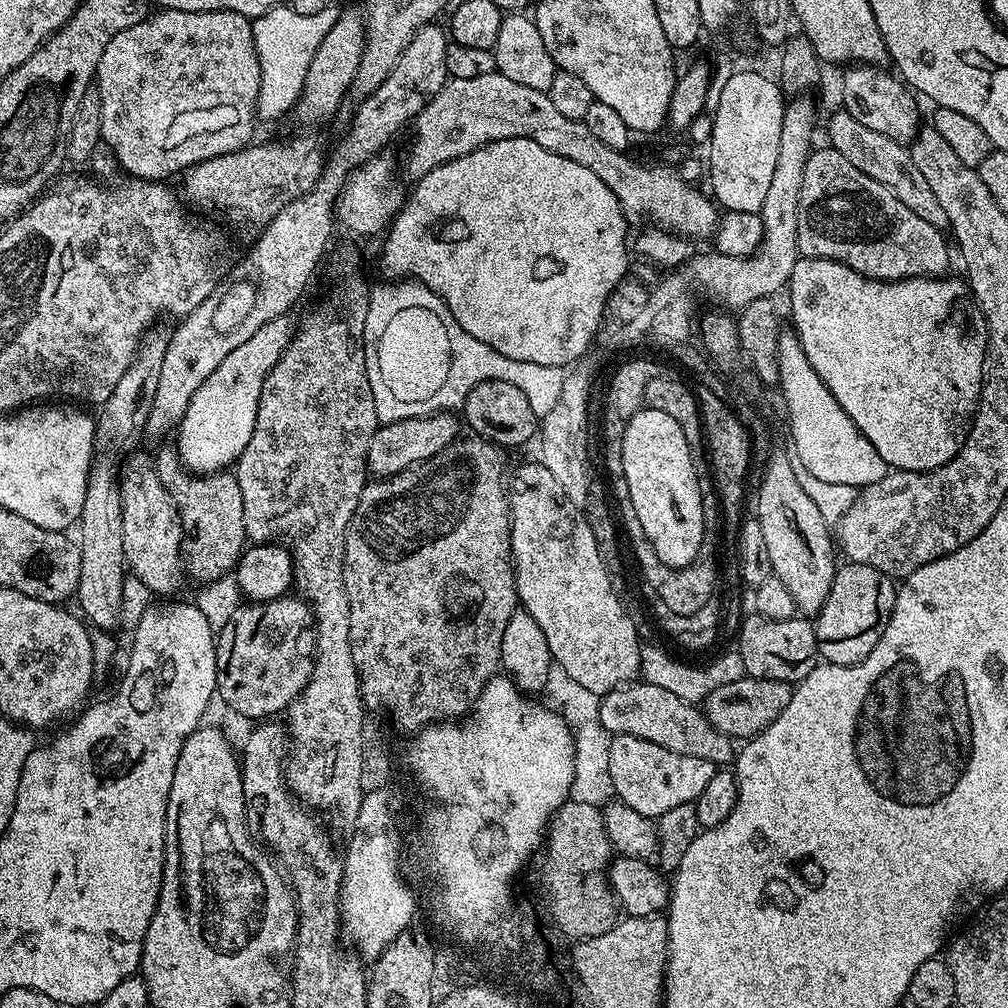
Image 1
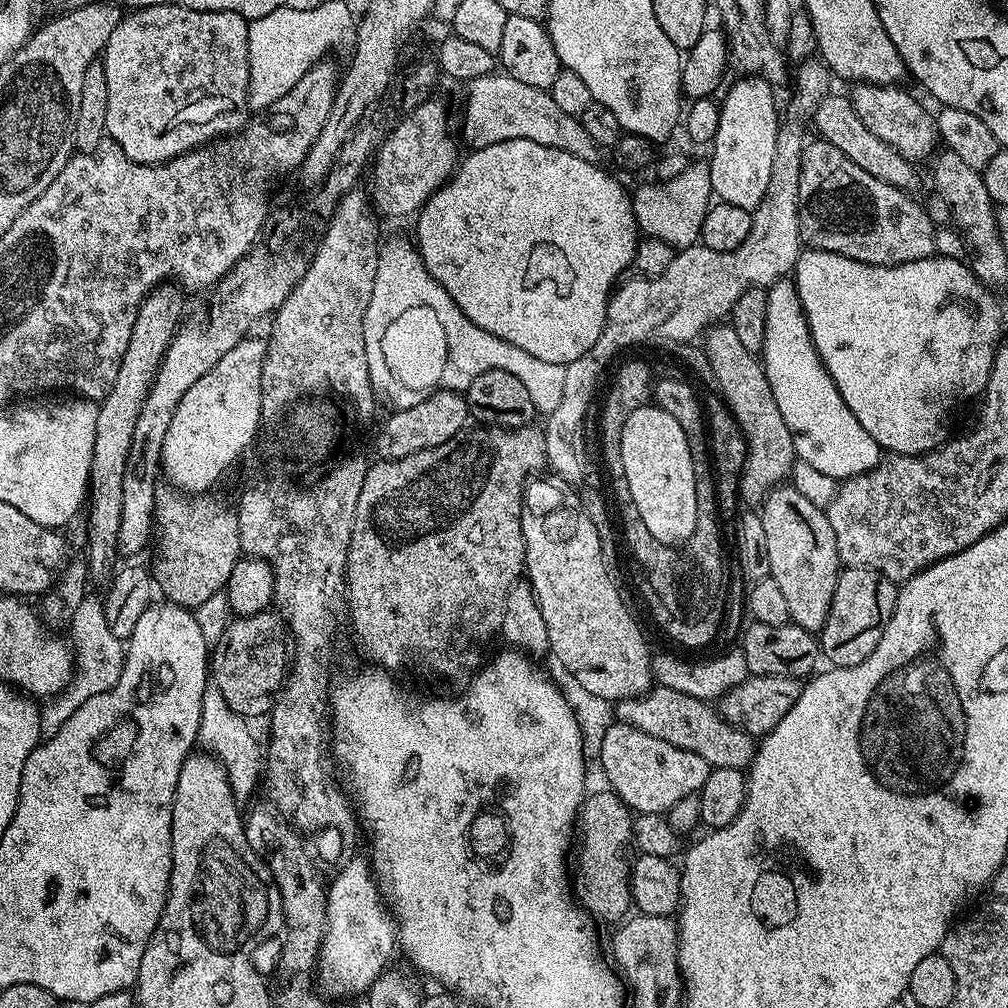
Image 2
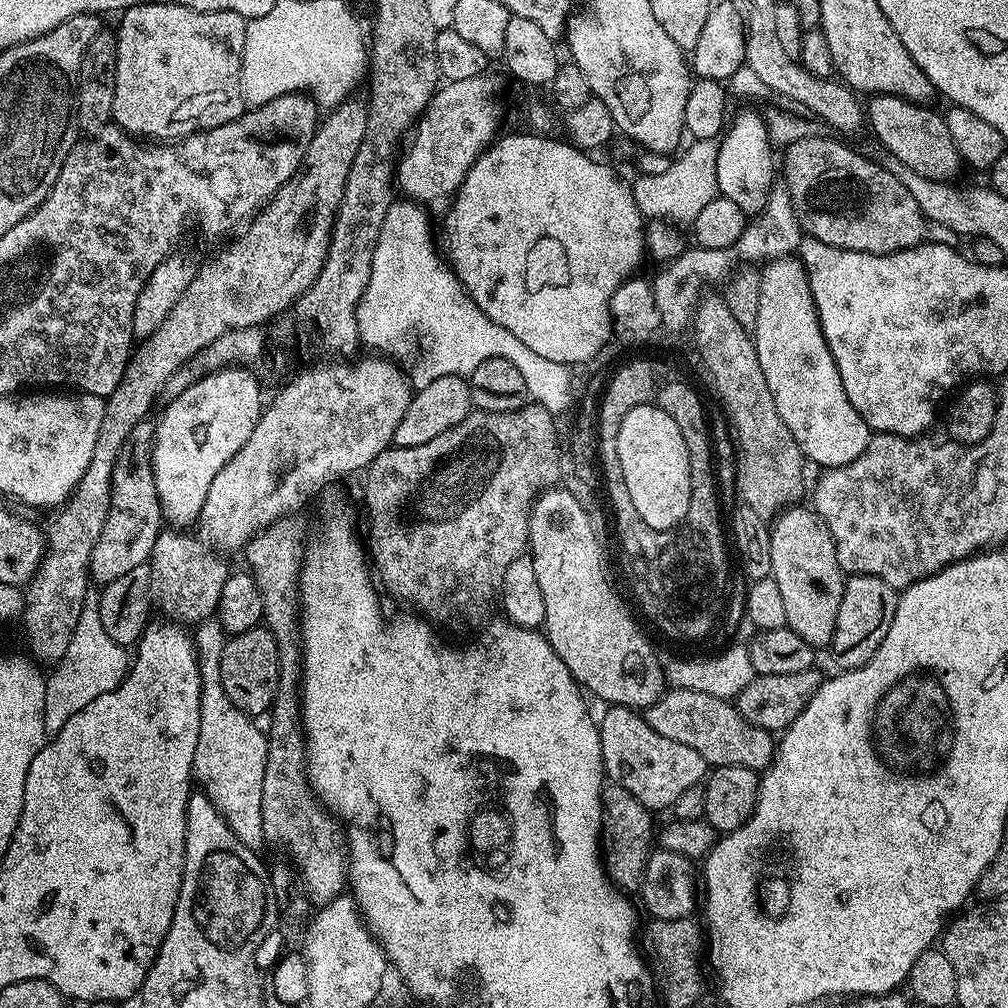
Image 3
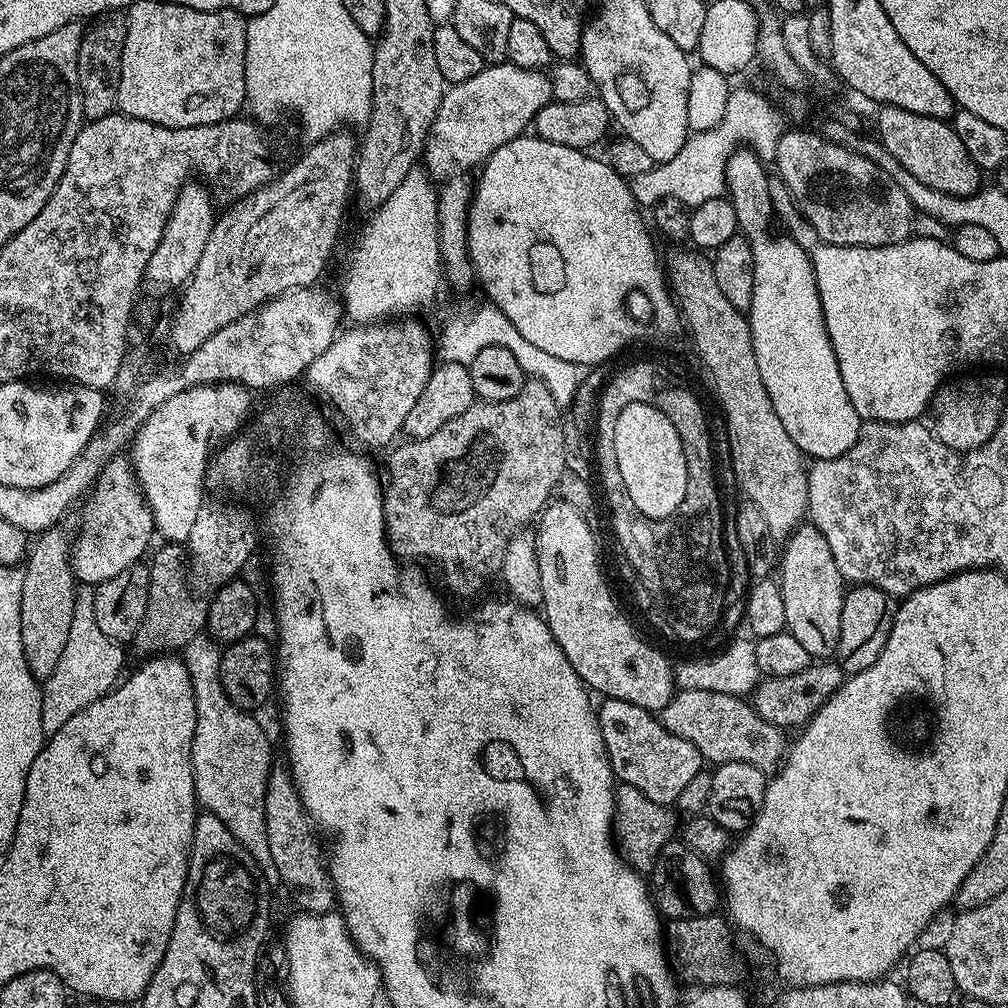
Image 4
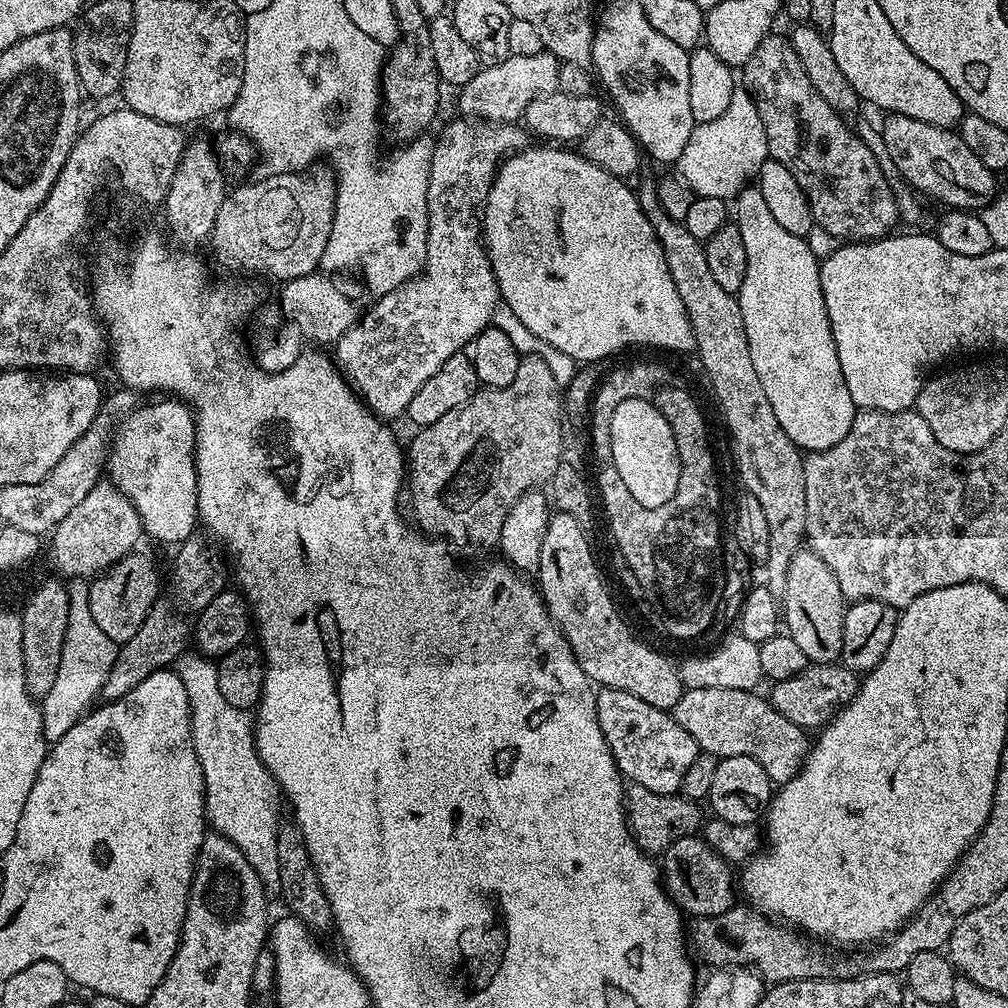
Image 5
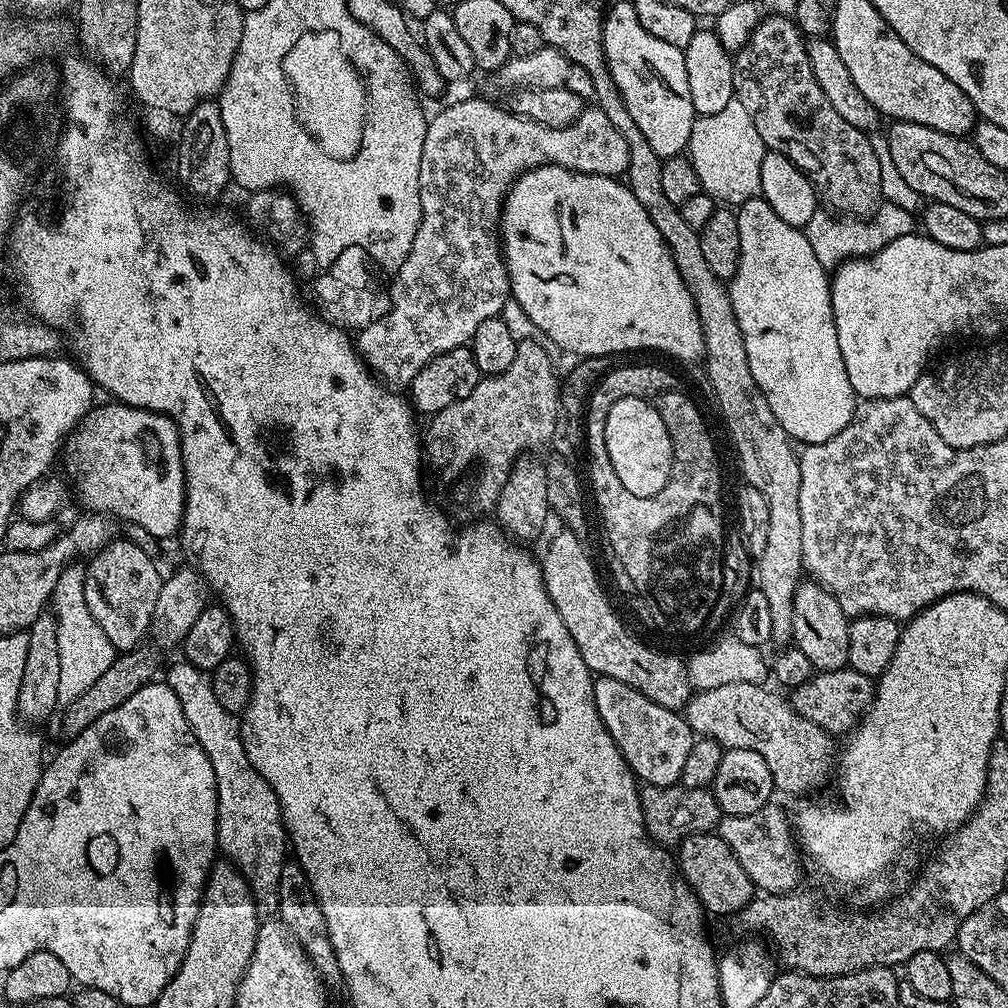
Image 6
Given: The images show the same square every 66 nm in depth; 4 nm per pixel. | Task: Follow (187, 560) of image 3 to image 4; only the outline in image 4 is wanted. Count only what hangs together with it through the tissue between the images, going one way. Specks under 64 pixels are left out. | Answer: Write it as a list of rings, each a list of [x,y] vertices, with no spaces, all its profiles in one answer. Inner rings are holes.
[[[165,543],[165,548],[160,548],[156,553],[153,551],[152,564],[148,569],[148,597],[146,598],[146,614],[138,626],[134,637],[134,645],[141,652],[141,657],[151,658],[157,654],[176,654],[190,642],[190,638],[201,635],[205,631],[208,622],[208,600],[205,597],[195,596],[192,588],[188,585],[190,581],[190,568],[186,563],[186,552],[179,543]]]

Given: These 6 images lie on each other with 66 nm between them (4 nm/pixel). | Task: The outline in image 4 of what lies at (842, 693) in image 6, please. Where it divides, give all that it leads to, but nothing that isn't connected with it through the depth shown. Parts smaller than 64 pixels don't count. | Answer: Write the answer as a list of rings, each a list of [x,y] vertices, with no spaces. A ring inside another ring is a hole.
[[[814,662],[806,670],[801,670],[799,674],[786,674],[785,676],[761,679],[760,683],[756,685],[755,692],[751,693],[750,703],[756,709],[757,714],[766,718],[766,722],[776,724],[782,730],[789,730],[788,728],[796,730],[811,720],[813,714],[840,689],[845,679],[846,673],[840,669],[839,664],[835,662]]]

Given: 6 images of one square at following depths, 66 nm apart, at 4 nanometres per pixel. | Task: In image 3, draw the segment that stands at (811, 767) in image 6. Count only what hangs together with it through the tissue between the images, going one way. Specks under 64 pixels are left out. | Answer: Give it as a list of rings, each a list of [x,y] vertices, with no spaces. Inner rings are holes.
[[[672,688],[665,691],[643,713],[643,718],[658,734],[666,734],[666,738],[674,738],[674,742],[682,742],[682,746],[690,746],[690,750],[698,750],[709,766],[746,766],[763,770],[772,762],[774,755],[774,736],[765,728],[750,723],[736,708],[735,703],[714,698],[710,694],[698,694],[698,690],[682,690]]]

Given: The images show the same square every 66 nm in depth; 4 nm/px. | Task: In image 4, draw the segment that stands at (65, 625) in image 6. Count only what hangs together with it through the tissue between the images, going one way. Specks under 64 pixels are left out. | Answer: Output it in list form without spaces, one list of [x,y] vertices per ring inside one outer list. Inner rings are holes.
[[[80,584],[76,590],[74,602],[74,619],[70,621],[70,634],[66,638],[66,646],[62,649],[62,659],[54,666],[54,674],[50,674],[42,684],[42,730],[45,737],[50,737],[78,710],[90,706],[98,698],[112,691],[121,679],[120,671],[124,668],[124,652],[117,641],[111,640],[102,630],[98,630],[98,618],[94,618],[95,587],[91,584]]]

